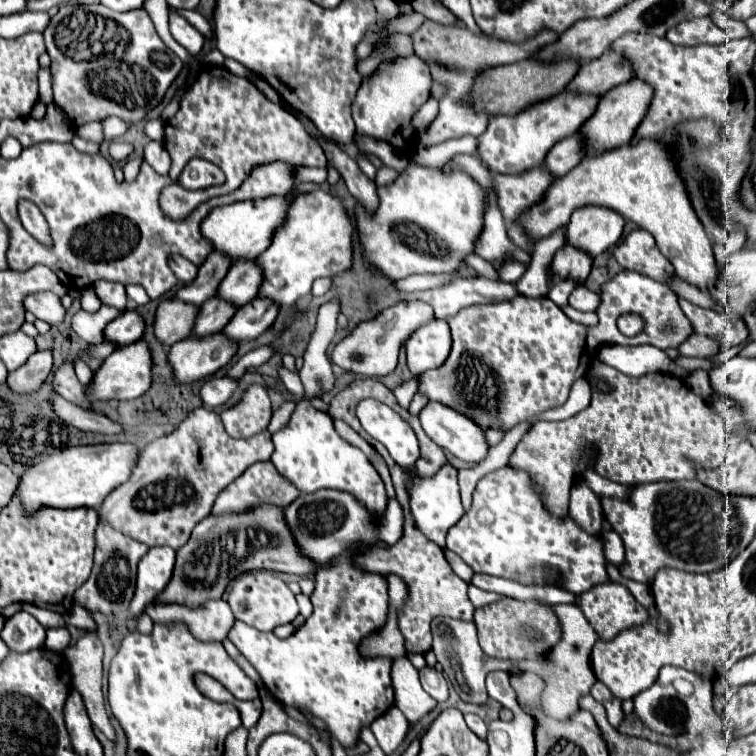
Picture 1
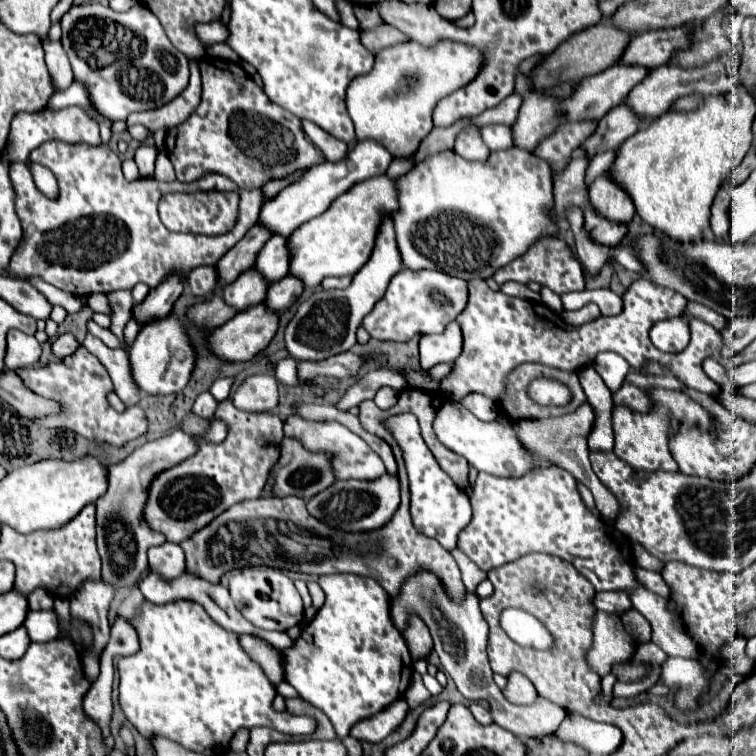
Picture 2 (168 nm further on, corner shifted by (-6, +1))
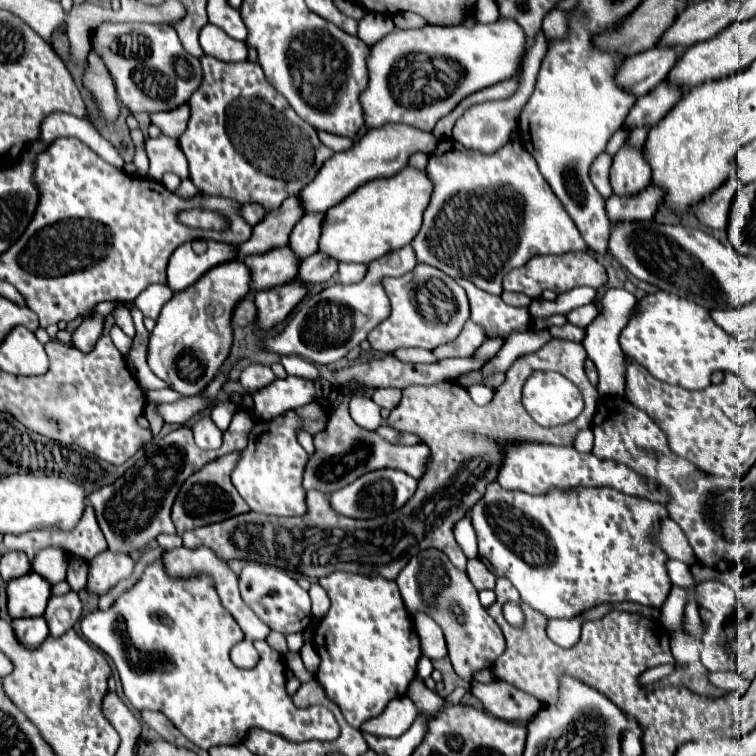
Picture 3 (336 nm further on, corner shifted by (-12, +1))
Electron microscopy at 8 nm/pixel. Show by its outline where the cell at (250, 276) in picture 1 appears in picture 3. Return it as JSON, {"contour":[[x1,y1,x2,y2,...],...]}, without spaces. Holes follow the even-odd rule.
{"contour":[[308,214,308,216,302,216,302,220,292,228,288,246,292,248,298,260,304,260,318,250,322,218,324,214]]}

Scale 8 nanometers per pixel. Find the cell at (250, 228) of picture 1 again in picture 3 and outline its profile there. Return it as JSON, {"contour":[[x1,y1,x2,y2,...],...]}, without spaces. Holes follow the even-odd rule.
{"contour":[[386,124,382,128,368,130,360,138,360,142,356,142,350,150,334,154,330,160,326,160,324,166,320,168,320,172,316,174,316,180,312,180,312,184,308,184,308,188,300,190,298,198,304,208,304,214,308,214,308,212,324,214,328,208,340,204,346,196,350,196,362,184,376,180,376,178,390,178,396,172,400,172,406,166,410,154,414,154,414,152,432,154,436,144,438,144,438,140,430,132,420,132,420,130,404,126,404,124]]}

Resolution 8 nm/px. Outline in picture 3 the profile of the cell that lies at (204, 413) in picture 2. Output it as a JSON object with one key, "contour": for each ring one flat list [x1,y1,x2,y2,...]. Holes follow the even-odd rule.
{"contour":[[206,414,202,418,198,418,192,424,192,432,194,432,194,440,202,450,218,450,222,444,222,432,220,428,214,424,214,420]]}

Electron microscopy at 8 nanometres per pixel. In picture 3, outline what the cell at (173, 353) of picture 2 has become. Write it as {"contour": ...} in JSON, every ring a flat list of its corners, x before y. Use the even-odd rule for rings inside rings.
{"contour":[[224,262,218,264,214,268,210,268,192,288,174,294,162,308,154,330,150,332,150,344,148,344,148,366,150,370,158,376,158,378,166,378,168,376,168,386,184,396,194,396,198,394,220,370,222,362,226,360,230,346,232,346,232,326,230,326,230,318,232,318,232,310,236,306,238,300,242,300,248,294,248,268,244,266,244,262]]}

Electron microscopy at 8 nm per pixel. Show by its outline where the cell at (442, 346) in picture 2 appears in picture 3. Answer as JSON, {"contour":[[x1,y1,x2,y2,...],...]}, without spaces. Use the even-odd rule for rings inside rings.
{"contour":[[468,320,460,332,460,336,456,336,456,340,440,346,440,348,434,348,432,354,440,360,440,358,454,358,454,356,460,356,460,358,468,358,474,354,474,350,484,342,484,330,474,324,472,320]]}

